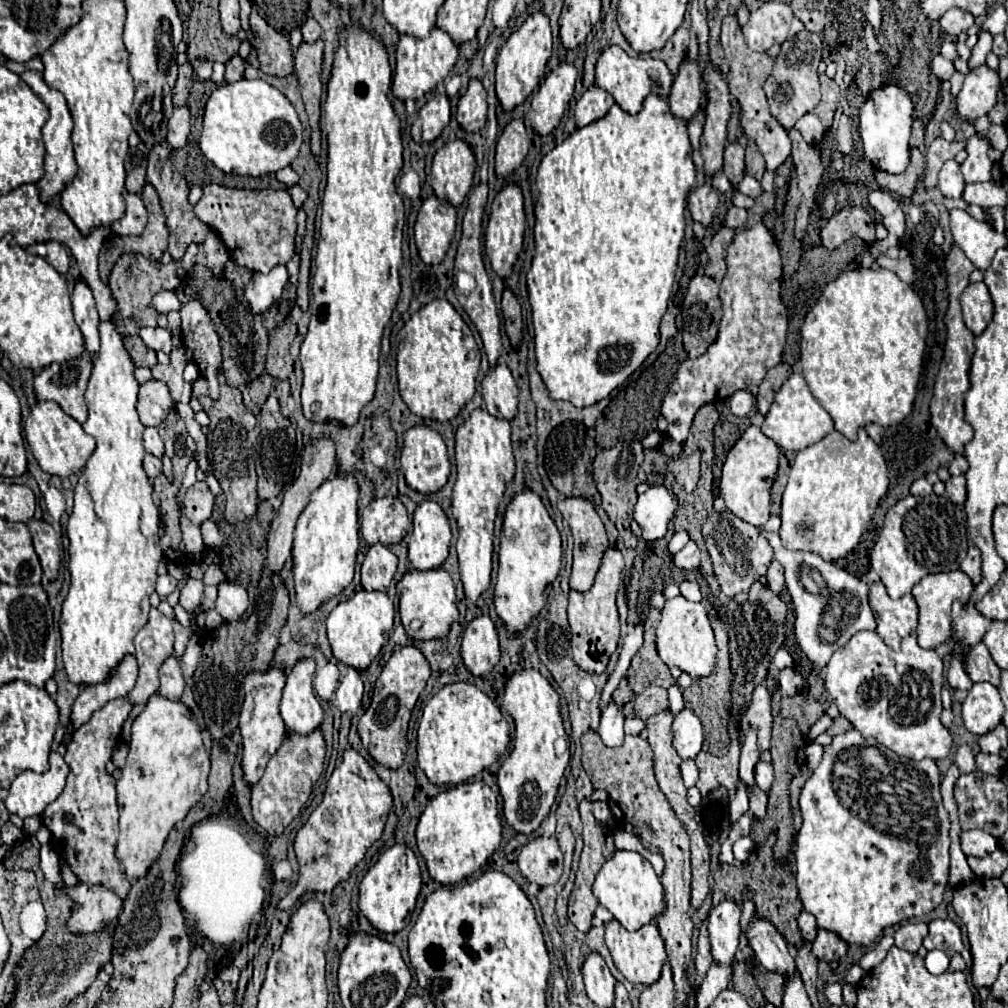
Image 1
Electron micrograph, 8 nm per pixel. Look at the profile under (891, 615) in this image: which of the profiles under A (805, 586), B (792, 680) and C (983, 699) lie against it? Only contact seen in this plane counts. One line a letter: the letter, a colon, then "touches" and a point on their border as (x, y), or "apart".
A: touches (871, 608)
B: apart
C: apart

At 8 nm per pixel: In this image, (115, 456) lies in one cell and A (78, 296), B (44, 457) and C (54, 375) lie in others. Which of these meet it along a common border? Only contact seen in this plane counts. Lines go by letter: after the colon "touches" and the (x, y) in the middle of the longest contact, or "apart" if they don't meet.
A: touches (99, 338)
B: touches (92, 452)
C: touches (86, 390)

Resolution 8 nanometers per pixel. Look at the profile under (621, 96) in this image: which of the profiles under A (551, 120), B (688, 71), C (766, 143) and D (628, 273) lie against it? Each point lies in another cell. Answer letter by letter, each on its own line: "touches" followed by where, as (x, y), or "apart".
A: apart
B: touches (672, 85)
C: apart
D: touches (642, 104)

